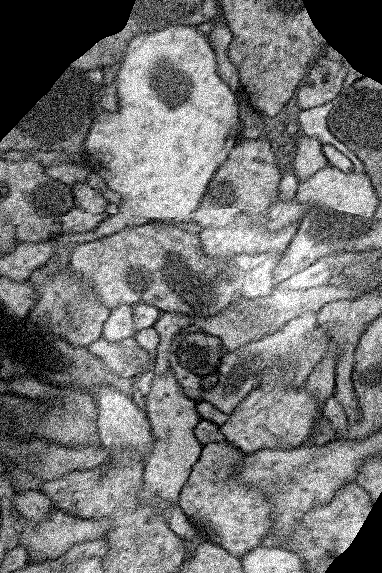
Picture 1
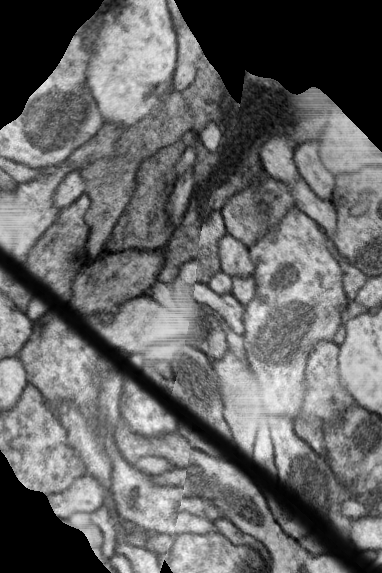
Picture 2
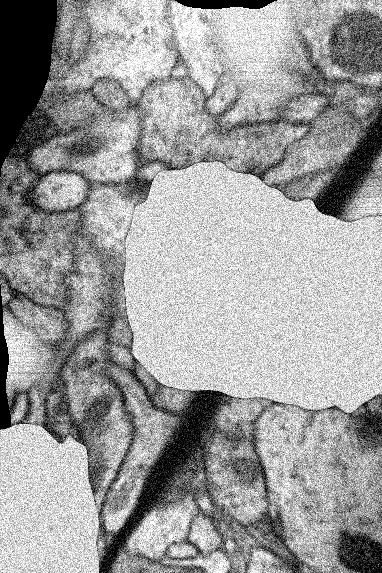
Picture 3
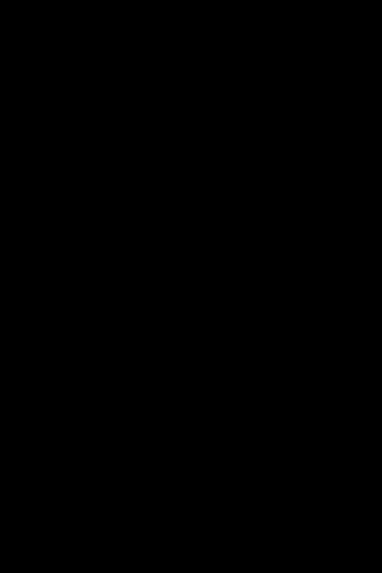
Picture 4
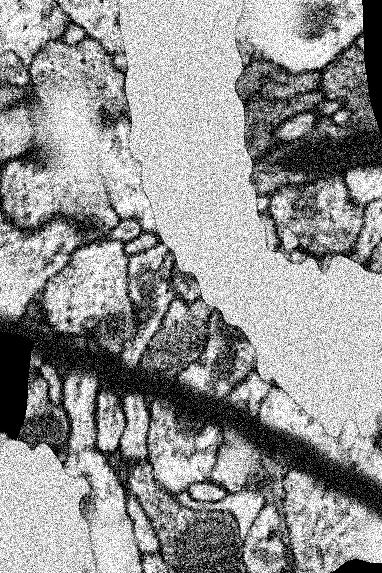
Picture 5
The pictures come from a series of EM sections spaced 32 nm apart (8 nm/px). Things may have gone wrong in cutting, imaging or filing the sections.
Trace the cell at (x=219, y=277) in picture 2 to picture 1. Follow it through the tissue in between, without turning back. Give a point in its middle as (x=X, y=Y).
(x=148, y=338)

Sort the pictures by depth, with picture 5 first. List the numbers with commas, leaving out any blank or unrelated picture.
5, 1, 3, 2

